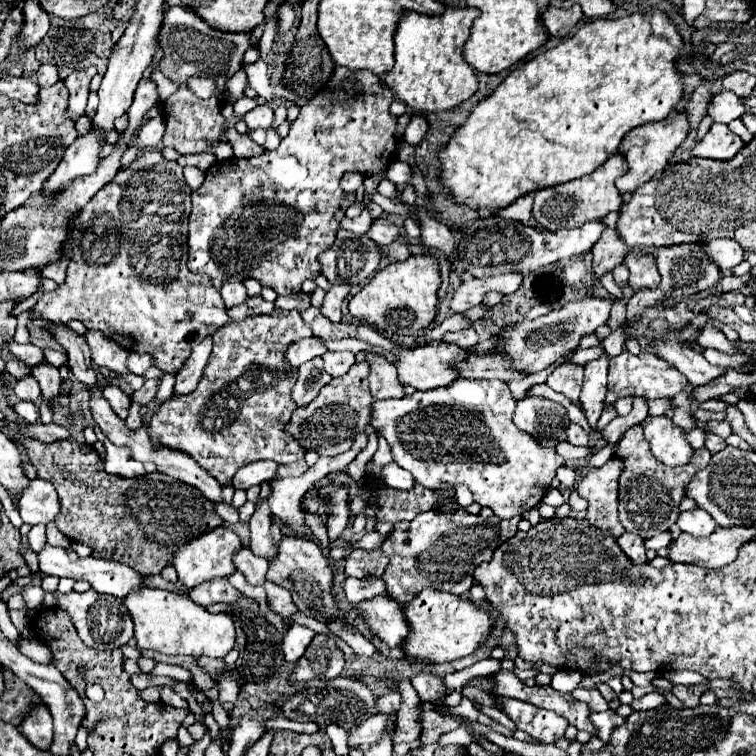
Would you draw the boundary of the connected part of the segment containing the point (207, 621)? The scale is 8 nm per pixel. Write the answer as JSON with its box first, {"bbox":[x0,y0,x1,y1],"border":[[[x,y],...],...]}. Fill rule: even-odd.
{"bbox":[122,588,236,658],"border":[[[140,588],[124,596],[122,604],[130,612],[134,622],[134,638],[140,648],[158,650],[162,654],[224,658],[234,646],[236,638],[232,618],[228,614],[212,614],[188,596],[170,590]]]}

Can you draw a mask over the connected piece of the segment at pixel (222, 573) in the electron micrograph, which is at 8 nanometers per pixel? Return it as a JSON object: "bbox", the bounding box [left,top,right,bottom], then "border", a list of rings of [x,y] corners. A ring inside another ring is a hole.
{"bbox":[170,526,240,588],"border":[[[218,526],[210,532],[204,532],[202,536],[182,544],[176,548],[176,552],[172,554],[172,562],[170,566],[176,568],[176,574],[178,574],[178,580],[192,588],[192,586],[198,586],[202,582],[208,582],[212,578],[226,578],[234,572],[234,564],[232,564],[232,552],[240,548],[240,538],[228,530],[226,526]]]}

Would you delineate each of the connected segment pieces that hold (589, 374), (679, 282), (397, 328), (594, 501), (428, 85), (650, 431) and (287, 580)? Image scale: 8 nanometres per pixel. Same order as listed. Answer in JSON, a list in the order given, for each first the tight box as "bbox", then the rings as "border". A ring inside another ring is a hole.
[{"bbox":[582,350,610,428],"border":[[[604,350],[598,360],[588,362],[584,368],[584,388],[582,388],[582,406],[586,410],[586,418],[590,426],[594,428],[600,414],[602,414],[602,400],[606,394],[606,374],[608,374],[608,364],[610,356]]]},{"bbox":[626,242,722,322],"border":[[[692,242],[692,244],[676,244],[676,246],[662,246],[656,254],[658,260],[658,272],[662,276],[660,284],[656,288],[640,288],[628,302],[626,308],[626,320],[634,322],[640,318],[642,308],[652,306],[656,302],[662,302],[670,296],[684,296],[690,298],[706,288],[716,286],[722,280],[722,270],[706,256],[706,248],[702,246],[702,242]]]},{"bbox":[348,256,440,344],"border":[[[408,256],[402,262],[392,262],[376,276],[366,282],[366,286],[352,296],[348,308],[350,314],[362,322],[368,322],[380,328],[386,336],[394,338],[396,342],[412,344],[416,334],[422,328],[428,328],[436,316],[438,306],[438,292],[440,288],[440,266],[434,256]],[[412,338],[412,340],[404,340]]]},{"bbox":[578,458,624,536],"border":[[[610,458],[602,468],[590,470],[578,484],[578,494],[588,502],[586,520],[610,532],[612,536],[620,536],[624,532],[618,520],[618,476],[622,472],[622,462]]]},{"bbox":[386,6,478,112],"border":[[[446,6],[438,16],[424,16],[418,12],[402,12],[394,32],[394,68],[386,74],[386,86],[398,100],[408,104],[414,112],[440,112],[458,106],[478,90],[476,72],[462,58],[462,48],[468,40],[470,26],[478,16],[478,8]]]},{"bbox":[646,414,694,466],"border":[[[664,414],[646,418],[646,440],[652,454],[668,466],[684,466],[694,454],[694,448],[686,440],[686,430],[678,428]]]},{"bbox":[266,534,340,622],"border":[[[282,534],[278,554],[270,558],[270,568],[266,578],[274,584],[280,584],[292,592],[292,600],[298,606],[298,610],[306,616],[312,616],[320,622],[328,622],[334,616],[340,616],[338,606],[334,604],[332,596],[332,568],[322,552],[322,548],[304,536],[294,536],[294,534]]]}]

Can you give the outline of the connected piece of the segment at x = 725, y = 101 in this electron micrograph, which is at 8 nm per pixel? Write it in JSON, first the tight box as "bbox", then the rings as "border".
{"bbox":[708,90,746,124],"border":[[[722,90],[720,94],[714,94],[708,106],[708,116],[714,122],[724,122],[724,124],[728,124],[734,118],[740,118],[744,112],[746,108],[732,90]]]}

